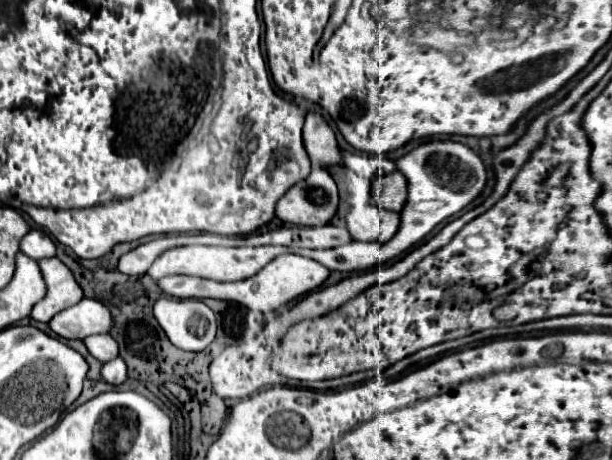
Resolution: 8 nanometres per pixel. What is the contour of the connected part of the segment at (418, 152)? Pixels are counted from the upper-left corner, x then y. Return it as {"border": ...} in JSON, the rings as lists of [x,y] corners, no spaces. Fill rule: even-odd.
{"border":[[[429,140],[417,144],[411,152],[403,154],[395,160],[397,170],[407,178],[407,202],[401,212],[401,230],[405,230],[405,250],[427,236],[441,220],[463,210],[471,200],[479,196],[487,182],[487,170],[481,158],[465,144],[455,140]],[[417,200],[441,200],[443,206],[431,214],[423,214],[423,218],[409,218],[411,206]]]}

